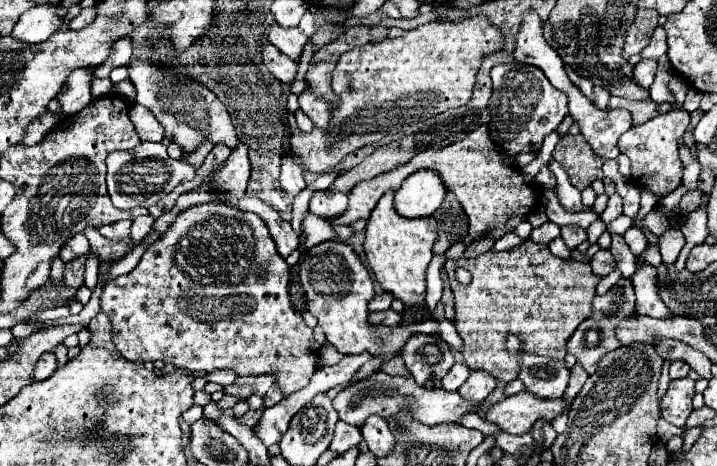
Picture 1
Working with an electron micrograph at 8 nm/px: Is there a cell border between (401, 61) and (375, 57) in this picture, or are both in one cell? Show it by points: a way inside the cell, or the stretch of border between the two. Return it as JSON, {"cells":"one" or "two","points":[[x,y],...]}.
{"cells":"one","points":[[388,62]]}

